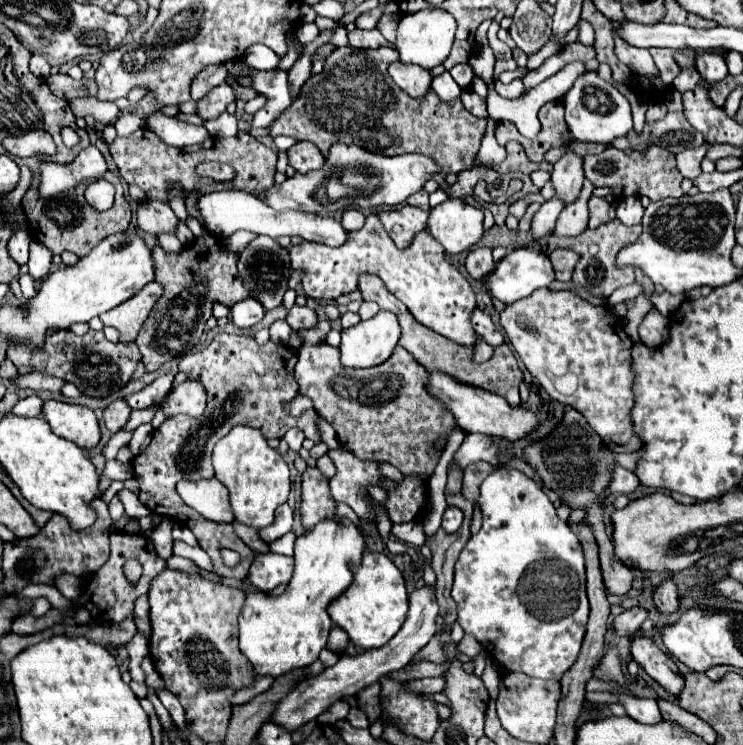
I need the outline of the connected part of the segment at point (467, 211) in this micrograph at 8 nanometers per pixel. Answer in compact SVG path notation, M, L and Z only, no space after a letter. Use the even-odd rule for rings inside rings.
M448 198L430 210L428 230L444 246L446 254L460 254L482 240L484 214L462 200Z

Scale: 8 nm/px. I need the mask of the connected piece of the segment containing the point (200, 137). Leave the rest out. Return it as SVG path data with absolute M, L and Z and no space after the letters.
M160 110L146 114L144 122L146 122L148 130L156 132L156 136L160 136L160 140L164 140L164 144L174 146L174 148L186 148L186 146L202 144L204 140L210 138L210 134L206 132L204 126L186 124L178 118L170 118L170 116L162 114Z

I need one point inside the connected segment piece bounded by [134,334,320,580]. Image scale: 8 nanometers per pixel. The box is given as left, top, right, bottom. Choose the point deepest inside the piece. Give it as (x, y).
(248, 383)

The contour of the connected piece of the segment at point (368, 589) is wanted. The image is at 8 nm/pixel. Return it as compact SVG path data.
M366 550L360 566L352 568L352 584L328 606L328 616L338 624L360 650L384 646L404 624L408 612L408 592L402 572L386 554Z

